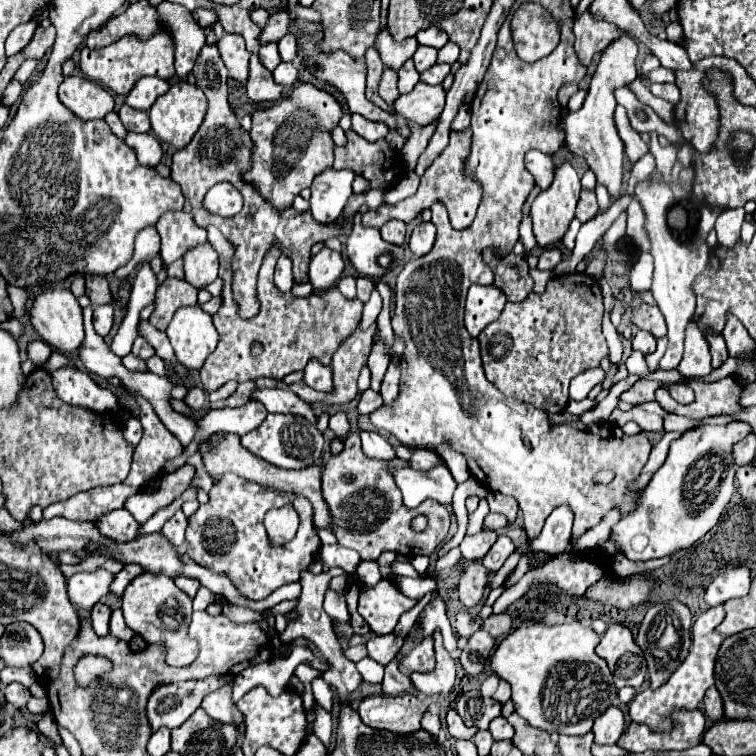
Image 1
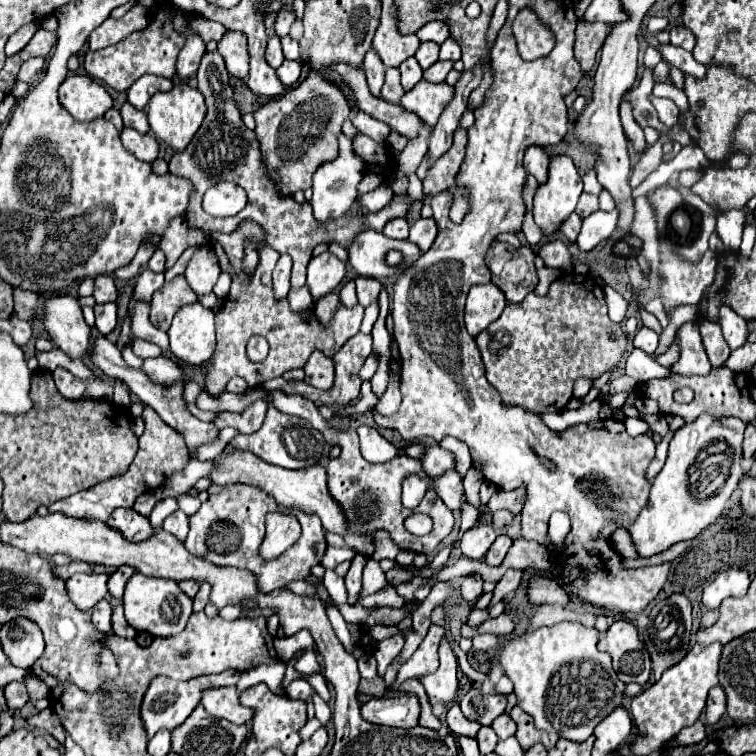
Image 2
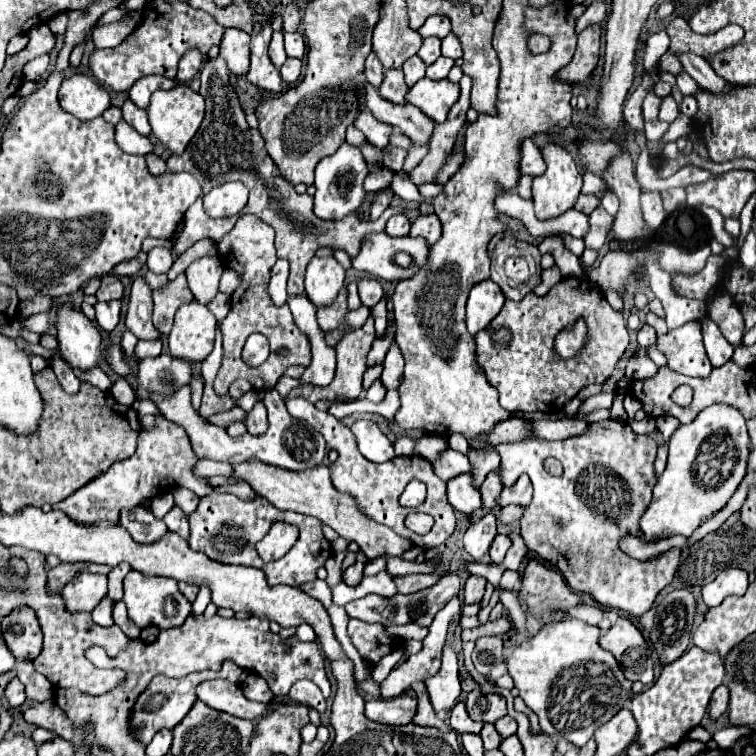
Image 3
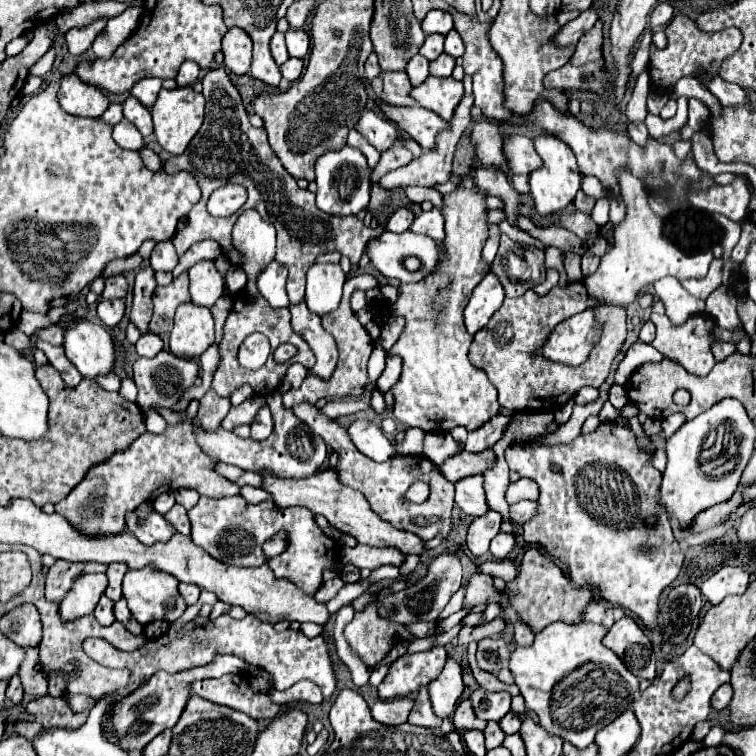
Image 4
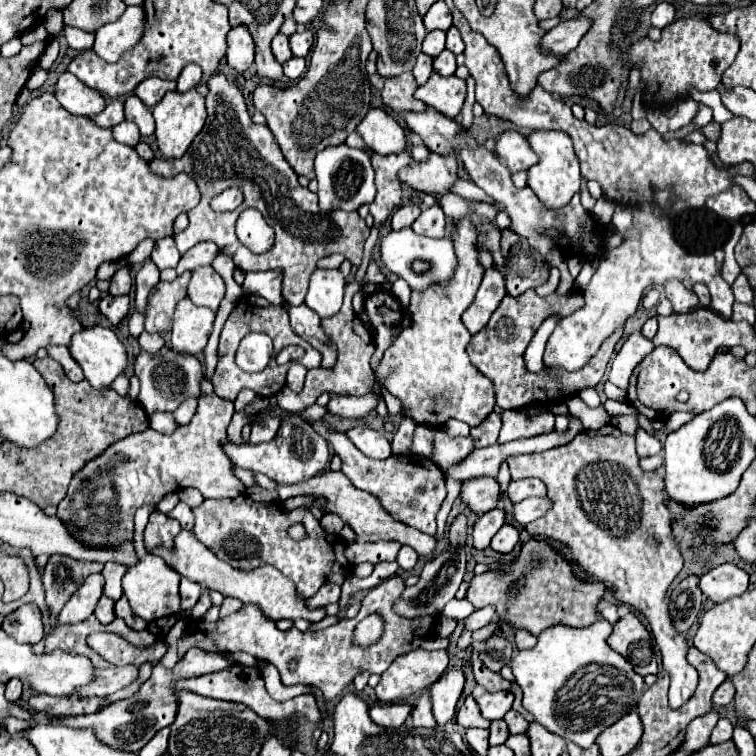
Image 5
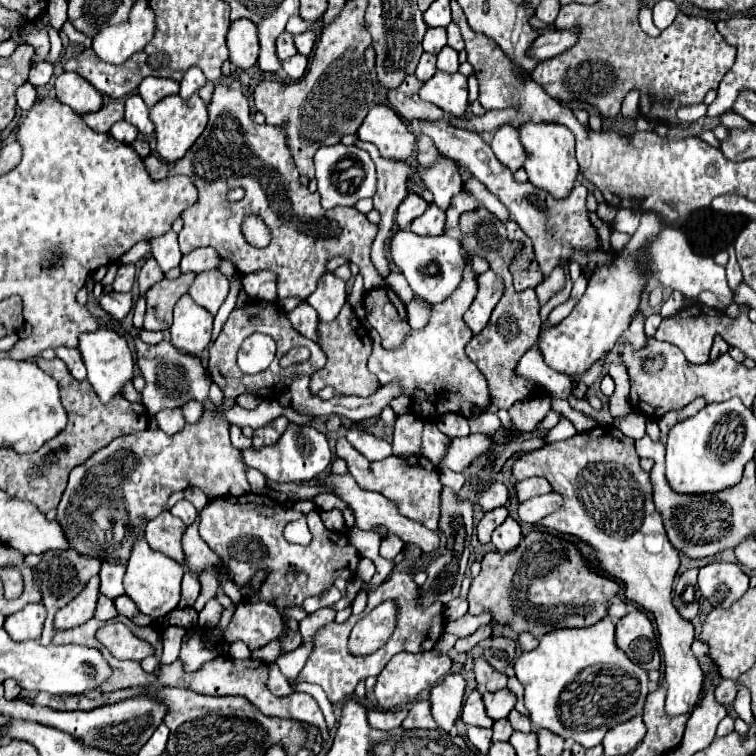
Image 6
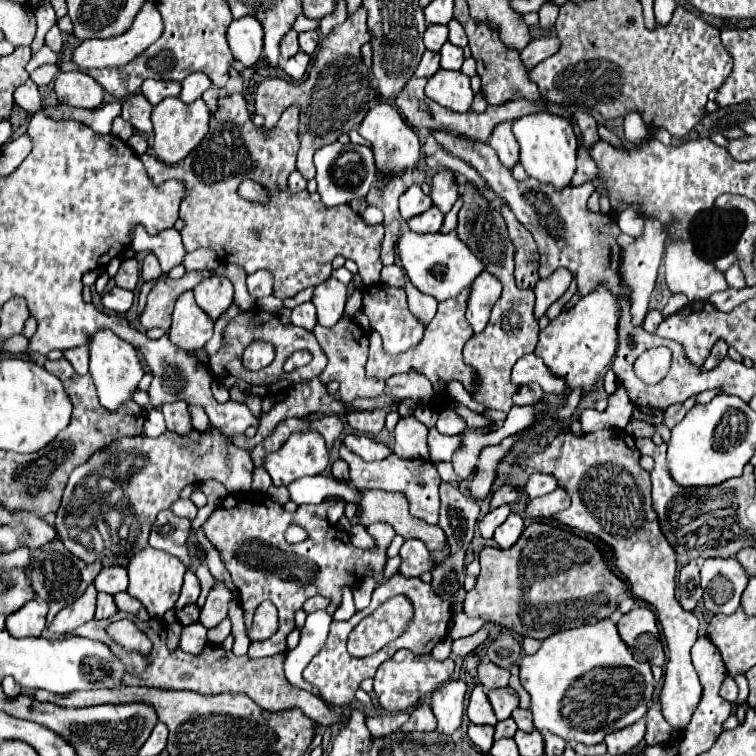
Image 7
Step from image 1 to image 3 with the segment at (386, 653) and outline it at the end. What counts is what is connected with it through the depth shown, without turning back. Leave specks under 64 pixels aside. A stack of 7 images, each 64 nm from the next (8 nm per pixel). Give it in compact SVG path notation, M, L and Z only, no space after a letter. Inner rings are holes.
M400 646L398 650L394 650L392 654L388 654L386 658L382 658L382 660L372 668L372 678L374 678L374 682L380 684L380 682L388 676L388 672L398 664L400 658L402 658L402 646Z

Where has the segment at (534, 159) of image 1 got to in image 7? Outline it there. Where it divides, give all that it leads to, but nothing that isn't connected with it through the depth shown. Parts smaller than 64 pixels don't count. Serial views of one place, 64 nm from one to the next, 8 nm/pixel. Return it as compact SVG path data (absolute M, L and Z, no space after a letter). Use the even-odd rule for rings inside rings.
M510 122L498 124L498 126L494 128L488 144L496 150L500 162L502 162L506 168L512 168L512 166L518 162L518 142L516 142L516 138L514 138L514 134L512 134L512 124L510 124Z

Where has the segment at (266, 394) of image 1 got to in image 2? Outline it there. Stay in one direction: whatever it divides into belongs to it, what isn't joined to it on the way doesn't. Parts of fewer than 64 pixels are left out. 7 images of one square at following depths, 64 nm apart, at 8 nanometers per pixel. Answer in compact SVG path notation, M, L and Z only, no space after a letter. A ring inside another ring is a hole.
M276 390L272 392L272 398L274 398L274 406L278 410L282 410L284 414L292 414L292 416L300 416L304 420L308 420L316 430L320 430L324 434L324 440L330 444L330 446L340 446L342 454L334 460L328 462L326 466L326 472L328 472L328 490L332 494L332 498L342 504L342 508L346 510L346 516L350 518L352 526L358 526L360 532L356 534L350 534L350 536L344 536L346 540L346 546L348 548L354 548L358 552L362 552L364 556L370 556L374 552L374 544L368 540L368 538L362 538L362 532L370 532L370 530L378 530L378 528L384 528L390 532L392 540L404 548L404 550L414 550L415 553L430 554L454 528L454 516L452 516L452 510L440 500L440 496L436 496L436 490L434 488L428 488L422 504L416 508L416 510L408 510L402 506L400 502L400 484L404 482L404 476L410 476L410 474L416 474L416 476L424 476L424 480L432 480L420 460L416 458L410 458L410 456L396 456L388 462L382 462L382 464L372 464L368 460L362 458L360 454L360 446L358 446L358 434L356 430L348 428L348 430L342 430L342 428L336 428L332 426L330 420L324 420L322 414L318 412L318 408L310 402L310 400L304 400L300 398L300 394L286 394L282 390ZM412 512L424 512L428 514L432 520L434 520L434 528L428 536L414 536L410 534L406 528L404 528L404 518Z

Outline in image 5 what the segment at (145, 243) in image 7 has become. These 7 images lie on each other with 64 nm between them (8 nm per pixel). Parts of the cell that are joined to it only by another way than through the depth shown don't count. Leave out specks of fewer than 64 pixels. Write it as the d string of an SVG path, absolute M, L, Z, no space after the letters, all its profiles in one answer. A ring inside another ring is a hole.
M166 236L166 238L160 238L156 244L154 244L154 250L152 250L152 256L150 256L156 266L160 270L166 270L166 268L176 268L178 266L178 260L180 260L180 252L174 244L174 238L172 236Z

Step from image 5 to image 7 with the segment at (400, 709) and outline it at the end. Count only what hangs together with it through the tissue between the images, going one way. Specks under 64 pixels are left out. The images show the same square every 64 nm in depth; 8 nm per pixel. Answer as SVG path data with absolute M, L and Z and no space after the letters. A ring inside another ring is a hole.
M408 712L376 714L376 716L368 716L366 718L366 726L368 726L372 738L384 738L384 736L400 730L406 720L408 720Z

